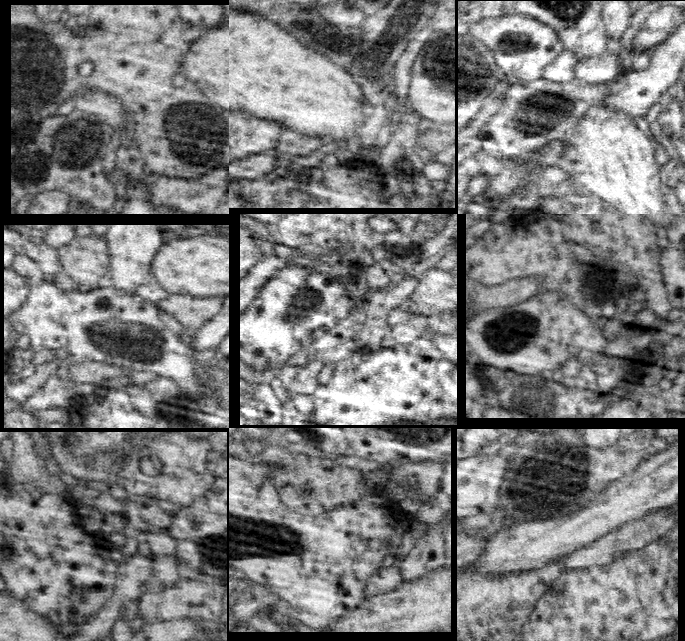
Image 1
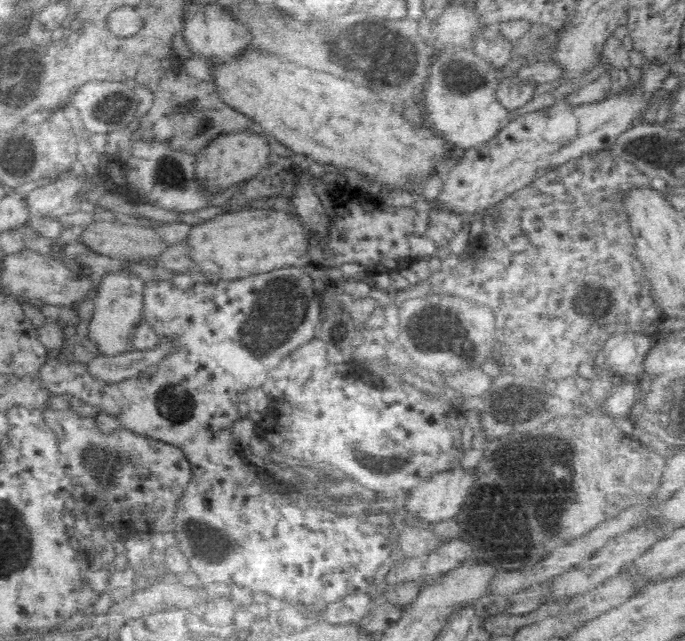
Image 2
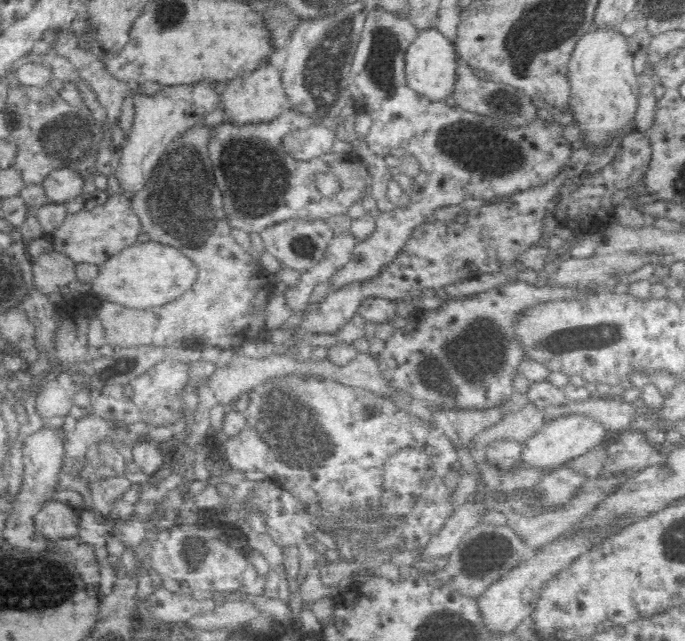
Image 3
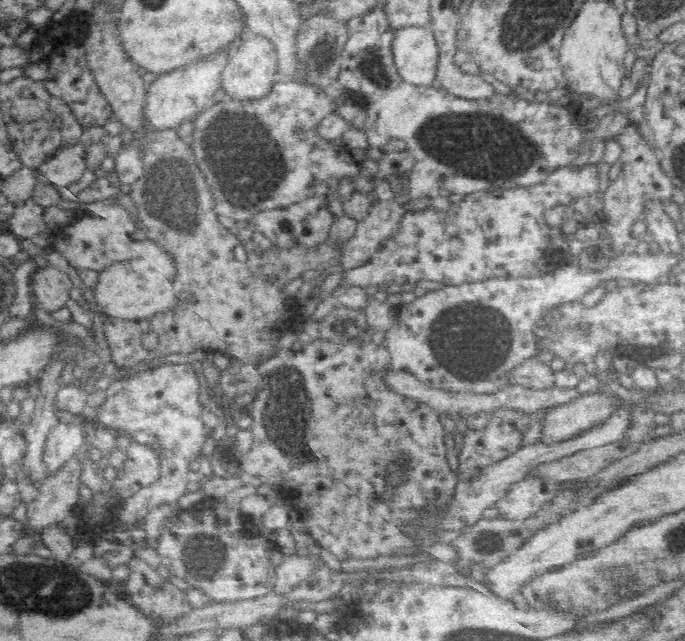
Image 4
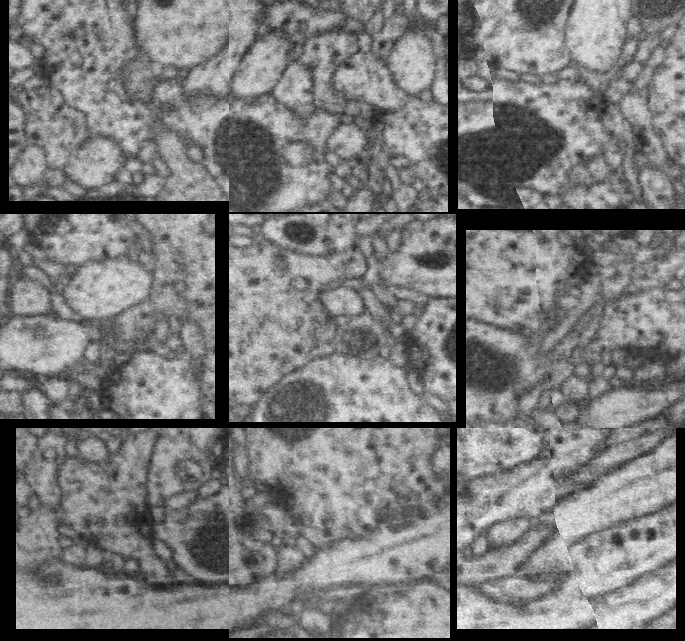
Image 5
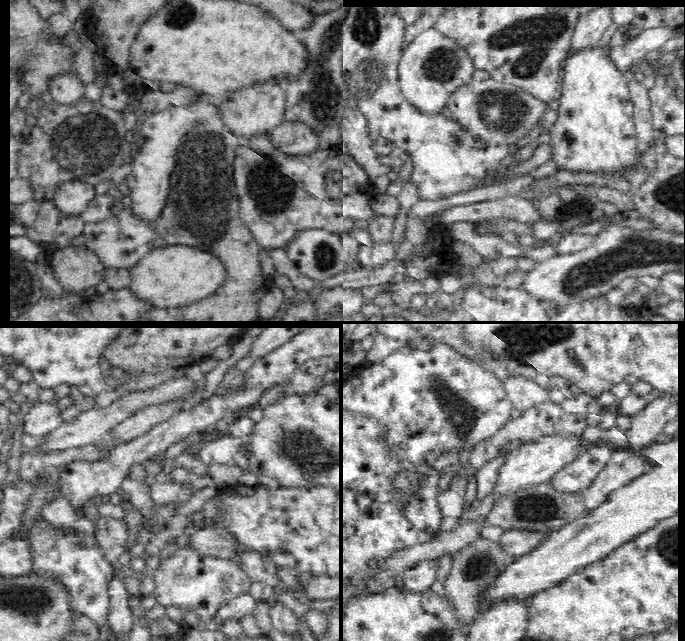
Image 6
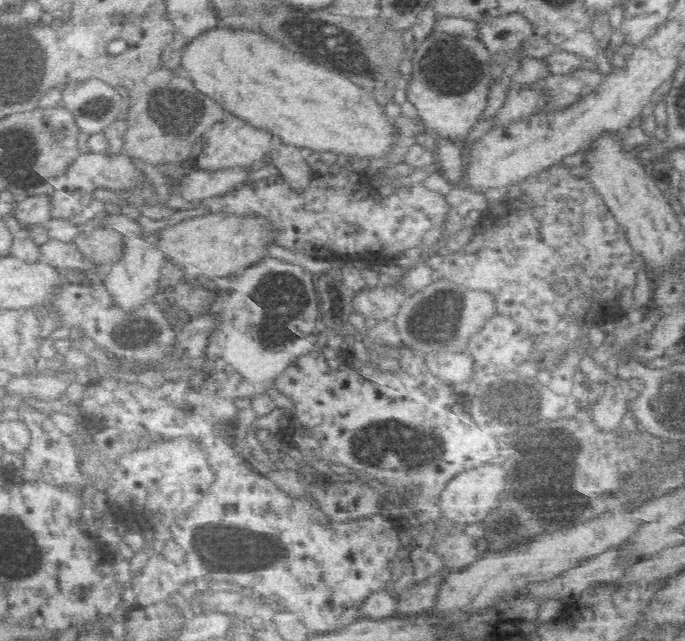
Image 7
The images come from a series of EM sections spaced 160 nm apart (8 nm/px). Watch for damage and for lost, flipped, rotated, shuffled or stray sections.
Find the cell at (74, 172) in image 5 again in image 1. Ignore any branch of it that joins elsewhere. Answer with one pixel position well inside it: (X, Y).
(49, 207)

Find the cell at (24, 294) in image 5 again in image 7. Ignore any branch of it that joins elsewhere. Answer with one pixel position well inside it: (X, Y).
(106, 247)

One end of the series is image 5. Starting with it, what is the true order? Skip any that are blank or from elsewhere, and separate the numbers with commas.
5, 4, 3, 6, 1, 7, 2

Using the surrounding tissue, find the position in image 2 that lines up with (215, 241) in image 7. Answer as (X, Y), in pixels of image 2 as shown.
(224, 246)

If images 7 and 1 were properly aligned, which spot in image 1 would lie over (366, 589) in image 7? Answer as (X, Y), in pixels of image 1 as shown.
(351, 575)

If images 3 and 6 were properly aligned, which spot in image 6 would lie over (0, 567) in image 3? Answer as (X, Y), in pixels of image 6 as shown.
(4, 579)

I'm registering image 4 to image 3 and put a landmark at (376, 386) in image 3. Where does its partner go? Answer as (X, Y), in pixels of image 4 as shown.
(368, 379)

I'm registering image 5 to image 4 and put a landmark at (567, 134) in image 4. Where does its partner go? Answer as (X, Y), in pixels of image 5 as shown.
(573, 124)

